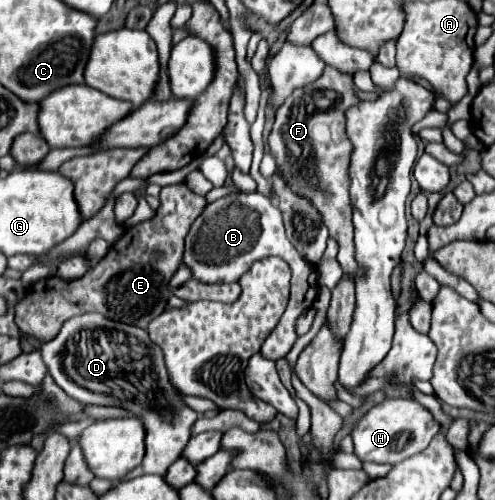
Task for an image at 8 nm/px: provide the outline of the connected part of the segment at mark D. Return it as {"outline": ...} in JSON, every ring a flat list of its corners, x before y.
{"outline":[[83,314,67,320,55,340,39,346,43,362,49,368,55,382,75,400,87,406,115,406,135,414,145,426,145,458,131,470,125,478,137,478,143,474,165,474,167,468,181,456,187,440,191,438,191,428,197,420,197,412,183,402,183,394,173,386,161,348,149,338,149,332,133,324,123,324,105,318,103,314]]}

